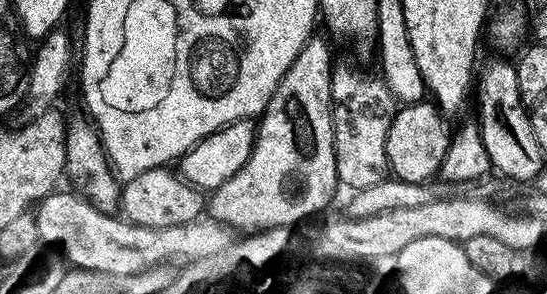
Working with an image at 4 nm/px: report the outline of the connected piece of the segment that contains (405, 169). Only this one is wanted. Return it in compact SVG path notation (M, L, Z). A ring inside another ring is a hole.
M429 100L398 109L391 132L387 134L387 160L394 179L427 182L440 171L451 141L451 129L445 122L448 122L446 115Z

